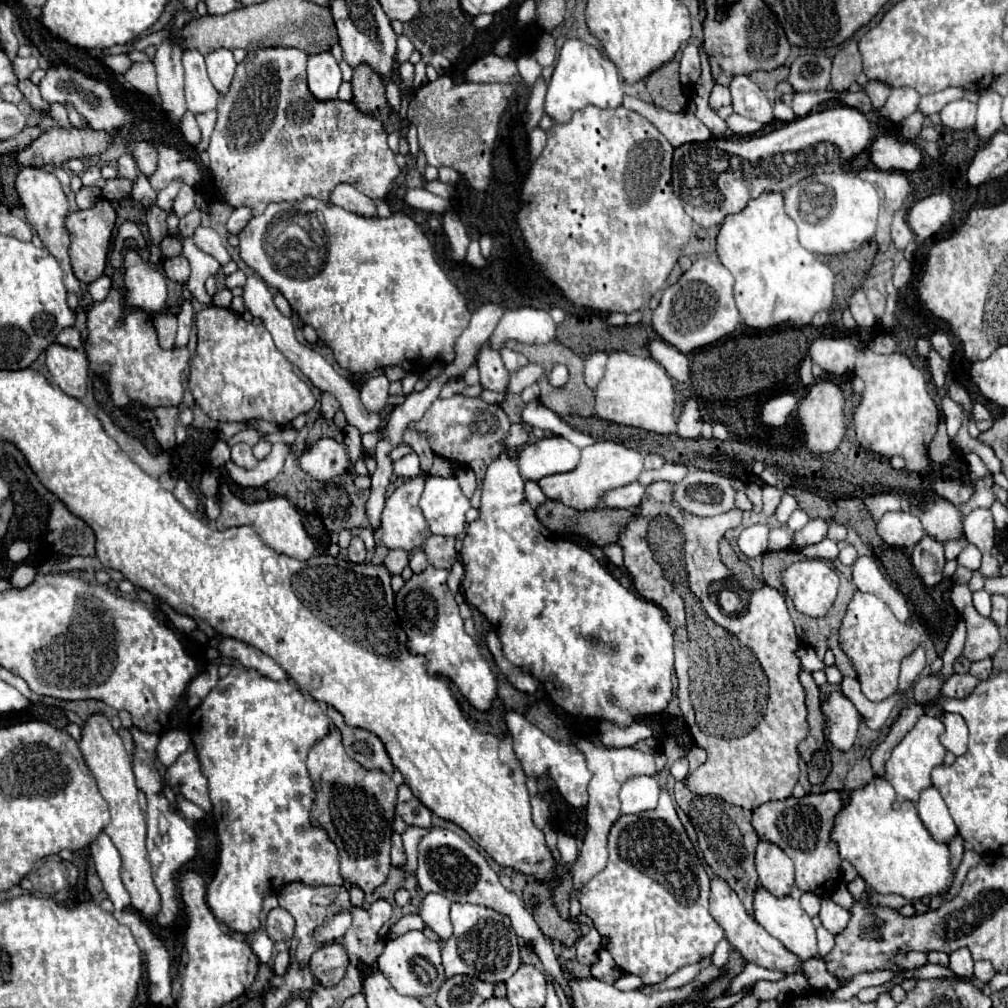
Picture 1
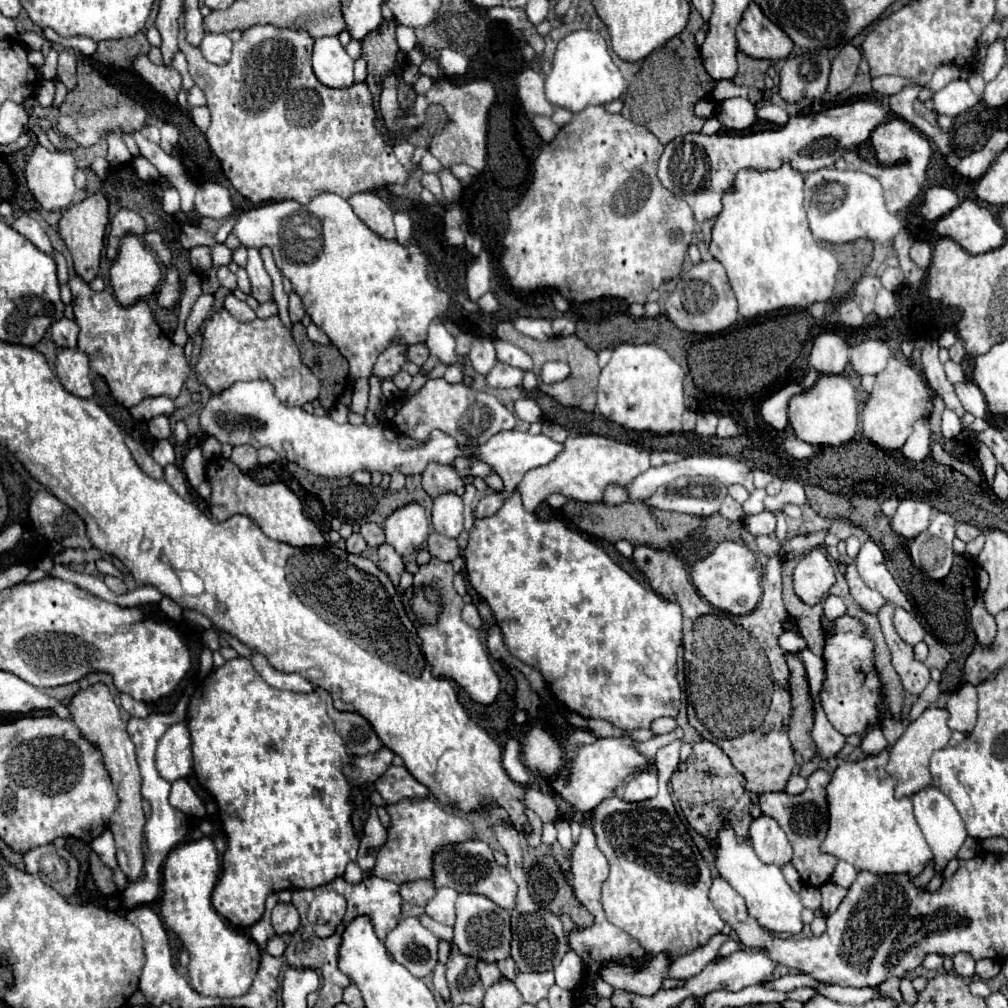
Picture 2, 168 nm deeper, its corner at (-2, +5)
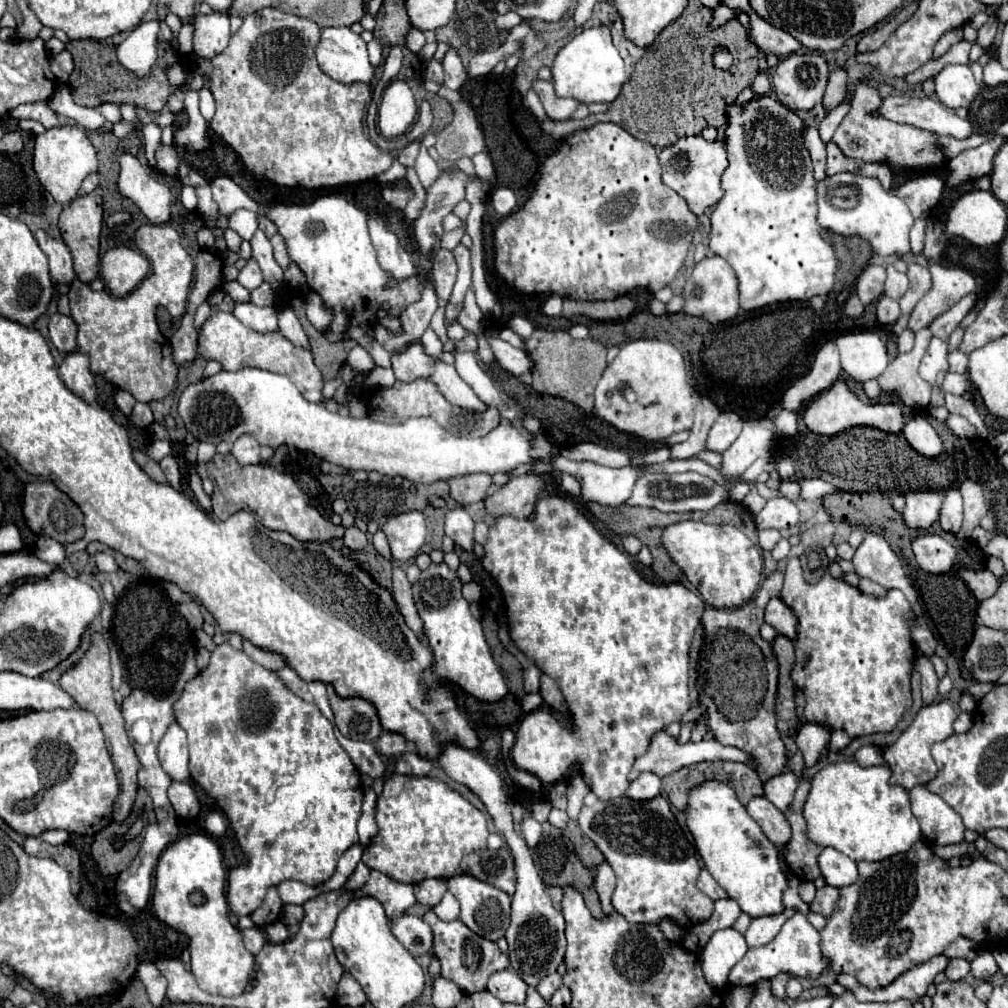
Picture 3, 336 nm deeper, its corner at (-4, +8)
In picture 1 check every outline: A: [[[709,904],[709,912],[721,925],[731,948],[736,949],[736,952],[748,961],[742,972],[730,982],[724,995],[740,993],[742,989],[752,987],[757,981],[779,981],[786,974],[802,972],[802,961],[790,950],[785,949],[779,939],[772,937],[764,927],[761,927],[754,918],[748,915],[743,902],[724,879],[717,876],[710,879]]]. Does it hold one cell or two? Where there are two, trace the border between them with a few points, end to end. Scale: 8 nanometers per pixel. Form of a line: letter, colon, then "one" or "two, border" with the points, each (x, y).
A: two, border (748, 962), (754, 962), (765, 968), (780, 969), (785, 974)

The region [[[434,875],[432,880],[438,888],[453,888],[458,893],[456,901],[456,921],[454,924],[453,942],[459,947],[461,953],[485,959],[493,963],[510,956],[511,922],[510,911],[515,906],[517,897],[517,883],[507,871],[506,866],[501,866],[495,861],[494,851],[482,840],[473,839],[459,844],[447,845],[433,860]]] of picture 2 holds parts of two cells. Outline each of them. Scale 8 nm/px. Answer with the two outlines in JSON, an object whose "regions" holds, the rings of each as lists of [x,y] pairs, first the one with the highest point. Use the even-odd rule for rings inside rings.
{"regions":[[[[473,839],[445,846],[435,854],[433,870],[432,880],[437,889],[448,887],[453,888],[457,893],[482,894],[508,911],[515,906],[517,883],[511,878],[506,866],[501,866],[495,861],[494,851],[482,840]]],[[[458,893],[453,942],[461,953],[493,963],[510,956],[510,911],[475,893]]]]}

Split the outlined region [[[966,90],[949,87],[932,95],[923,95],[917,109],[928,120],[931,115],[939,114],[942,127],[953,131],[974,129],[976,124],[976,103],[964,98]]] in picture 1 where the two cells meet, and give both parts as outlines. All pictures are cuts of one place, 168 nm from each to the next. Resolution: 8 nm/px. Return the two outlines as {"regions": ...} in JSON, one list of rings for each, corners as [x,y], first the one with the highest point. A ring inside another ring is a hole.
{"regions":[[[[949,87],[932,95],[923,95],[917,109],[928,120],[931,115],[940,113],[940,110],[948,103],[964,98],[964,96],[966,96],[966,90],[959,87]]],[[[961,98],[945,105],[938,114],[941,117],[942,127],[953,131],[964,131],[974,129],[976,113],[976,103]]]]}

